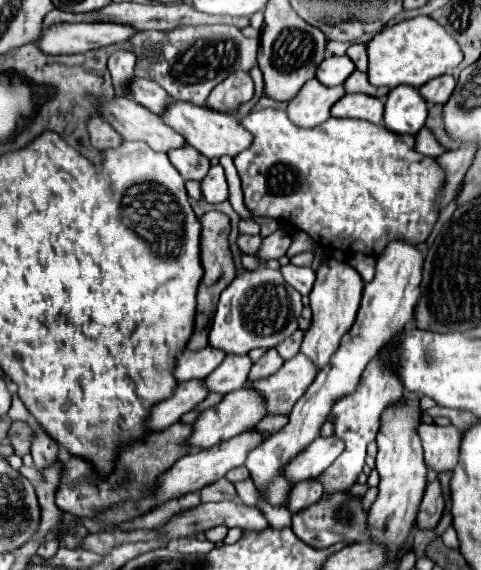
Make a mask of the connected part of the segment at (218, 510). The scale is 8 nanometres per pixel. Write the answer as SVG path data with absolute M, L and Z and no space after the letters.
M215 502L215 504L199 504L197 508L175 516L163 528L159 528L161 536L169 542L175 538L185 538L191 534L203 534L215 526L241 528L245 532L265 530L269 522L265 514L255 506L245 506L243 502Z

